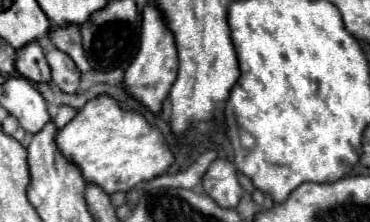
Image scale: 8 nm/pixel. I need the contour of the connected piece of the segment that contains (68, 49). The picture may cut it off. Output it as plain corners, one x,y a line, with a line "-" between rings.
78,26
52,28
50,34
48,34
48,38
52,40
52,44
54,44
58,50
62,50
64,54
68,54
68,56
74,60
74,64
76,64
76,68
78,68
80,74
86,74
86,72
92,70
90,64
88,64
88,58
86,58
86,54
84,54
82,36
80,36

